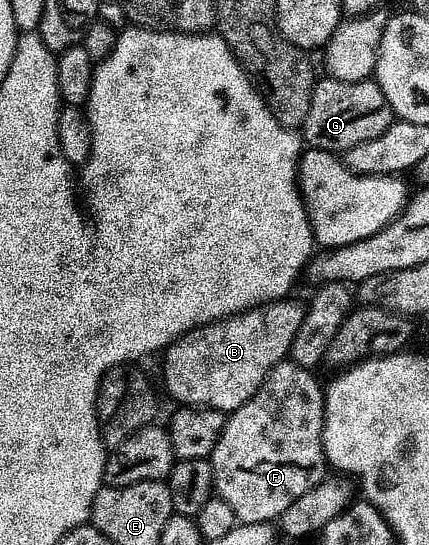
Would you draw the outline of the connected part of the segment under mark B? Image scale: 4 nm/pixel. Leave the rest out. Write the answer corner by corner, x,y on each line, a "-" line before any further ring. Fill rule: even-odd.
286,298
278,303
266,304
263,307
254,308
251,311
243,312
237,316
231,316
226,320
216,323
206,324
203,327
196,328
192,332
188,332
185,336
178,339
166,349
165,356
167,361
163,364
163,380
167,383
167,392
176,400
179,406
198,406
200,408
216,408
219,412
230,414
236,412
241,406
245,406
245,402
249,402
261,390
261,386
269,378
269,374
278,366
284,363
292,355
292,344
297,338
298,331
301,330
302,323
305,322
307,316
307,308
302,304
294,304
291,298

